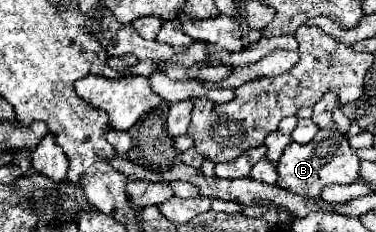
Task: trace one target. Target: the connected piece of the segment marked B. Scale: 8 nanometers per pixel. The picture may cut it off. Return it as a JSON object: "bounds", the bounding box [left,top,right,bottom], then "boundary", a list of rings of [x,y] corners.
{"bounds":[277,136,359,198],"boundary":[[[315,136],[309,144],[291,144],[283,158],[277,162],[277,186],[303,194],[305,198],[319,198],[321,190],[329,184],[351,184],[359,178],[359,158],[349,148],[347,138],[339,136]]]}

